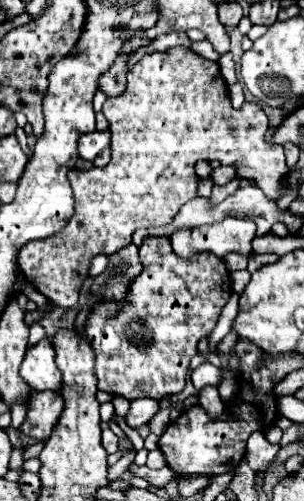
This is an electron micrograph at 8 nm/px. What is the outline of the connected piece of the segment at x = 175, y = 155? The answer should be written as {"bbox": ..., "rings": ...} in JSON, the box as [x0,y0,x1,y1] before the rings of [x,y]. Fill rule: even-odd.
{"bbox":[18,47,286,307],"rings":[[[174,47],[164,53],[152,53],[142,57],[130,71],[126,81],[126,91],[118,97],[108,97],[102,113],[110,123],[112,133],[112,161],[106,167],[92,167],[88,171],[70,169],[68,181],[74,189],[74,215],[68,225],[38,241],[26,243],[18,253],[18,265],[24,277],[42,293],[48,301],[58,307],[74,307],[78,303],[78,293],[88,277],[92,259],[96,255],[114,255],[130,243],[130,235],[140,227],[160,227],[166,225],[178,209],[198,195],[202,185],[200,177],[194,171],[194,163],[204,161],[222,161],[236,169],[240,177],[252,177],[258,181],[258,187],[270,199],[278,199],[280,179],[286,175],[286,161],[282,147],[268,145],[268,117],[262,107],[254,101],[244,103],[236,109],[228,95],[228,85],[220,73],[216,61],[204,59],[186,47]]]}

